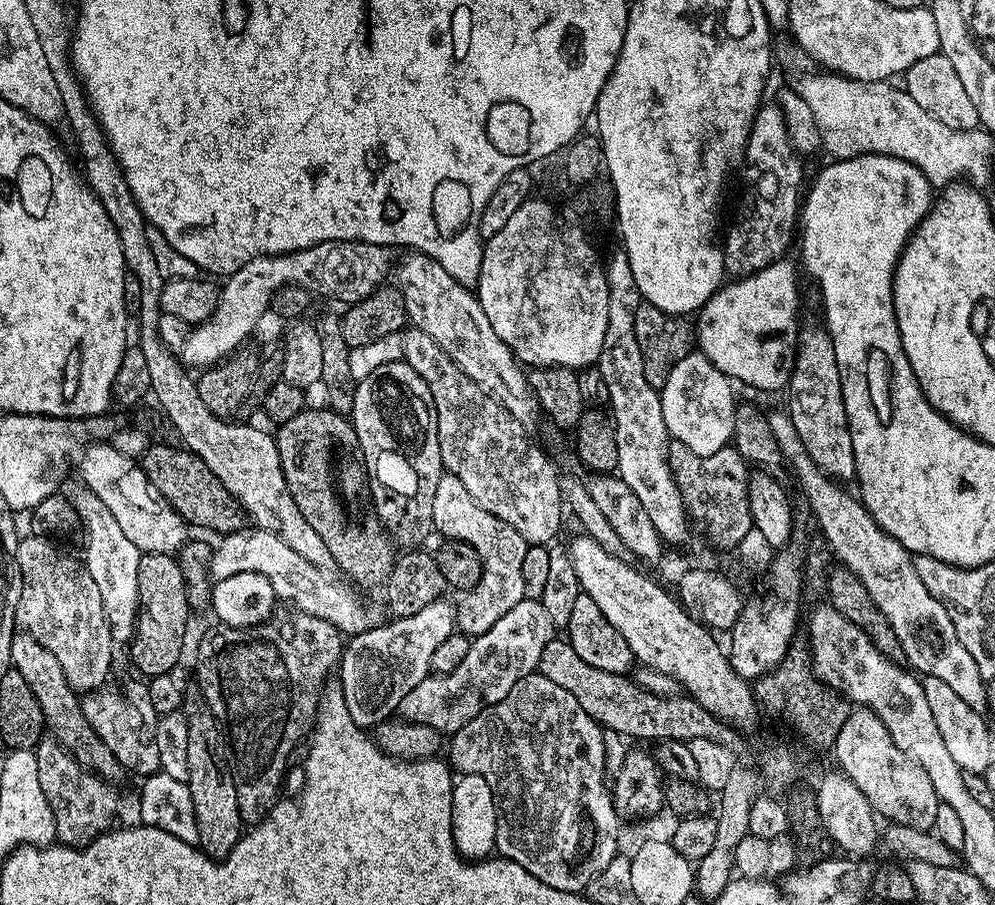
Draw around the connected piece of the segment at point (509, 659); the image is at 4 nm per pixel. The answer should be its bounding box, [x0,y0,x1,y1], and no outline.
[398,598,554,734]

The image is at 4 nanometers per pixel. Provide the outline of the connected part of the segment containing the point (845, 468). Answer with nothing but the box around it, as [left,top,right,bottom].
[791,328,856,482]

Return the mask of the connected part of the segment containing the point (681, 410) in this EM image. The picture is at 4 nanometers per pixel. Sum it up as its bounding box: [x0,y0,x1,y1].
[659,350,738,456]

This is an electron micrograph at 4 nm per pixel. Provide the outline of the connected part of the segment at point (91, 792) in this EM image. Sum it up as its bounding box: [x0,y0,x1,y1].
[35,739,112,848]

